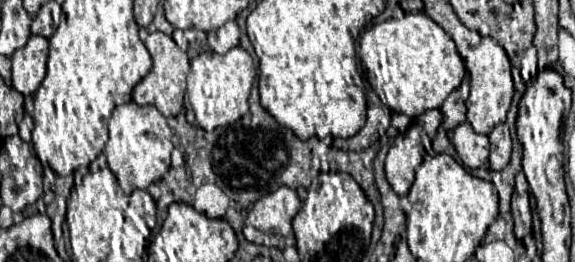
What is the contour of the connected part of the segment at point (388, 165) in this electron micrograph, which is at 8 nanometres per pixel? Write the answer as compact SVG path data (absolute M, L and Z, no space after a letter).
M427 110L425 114L413 120L405 134L399 134L393 140L389 154L385 158L385 174L397 196L407 196L415 180L415 168L423 162L427 154L422 140L433 138L439 124L441 124L441 112Z

